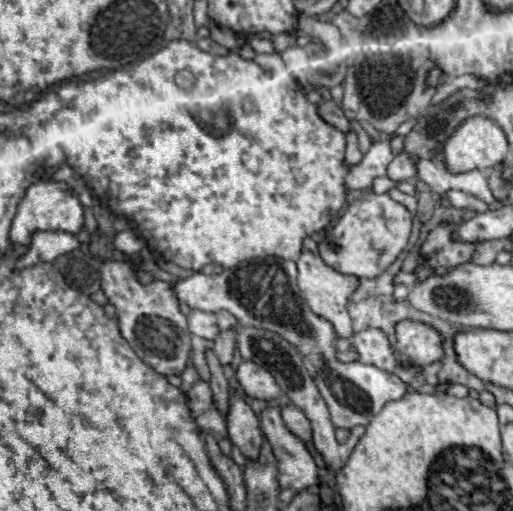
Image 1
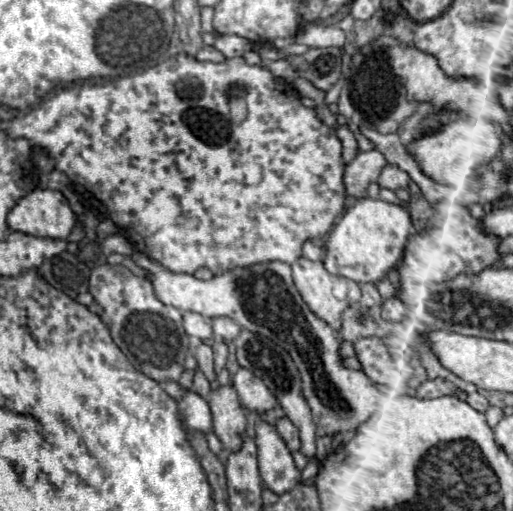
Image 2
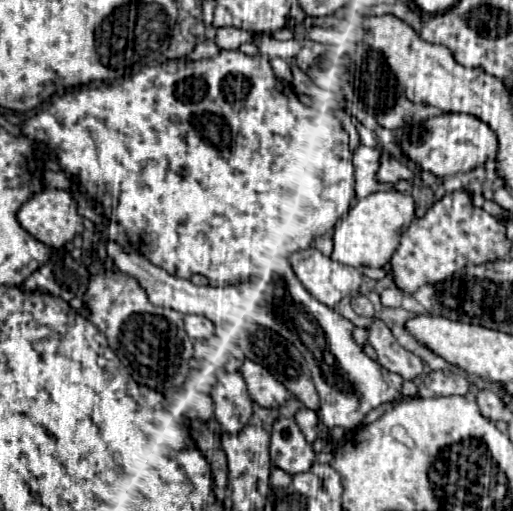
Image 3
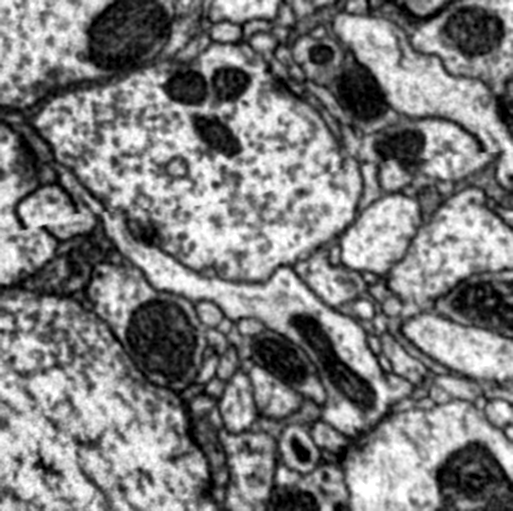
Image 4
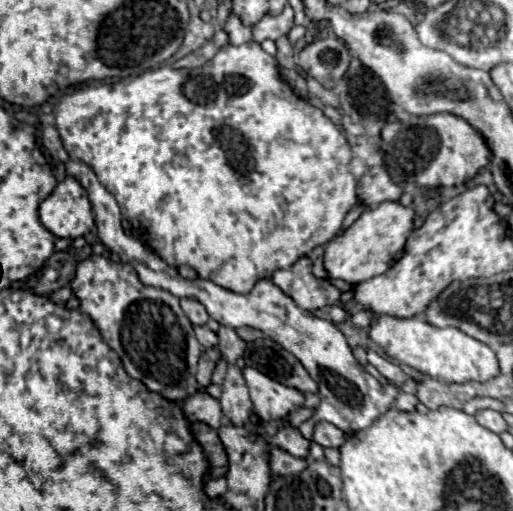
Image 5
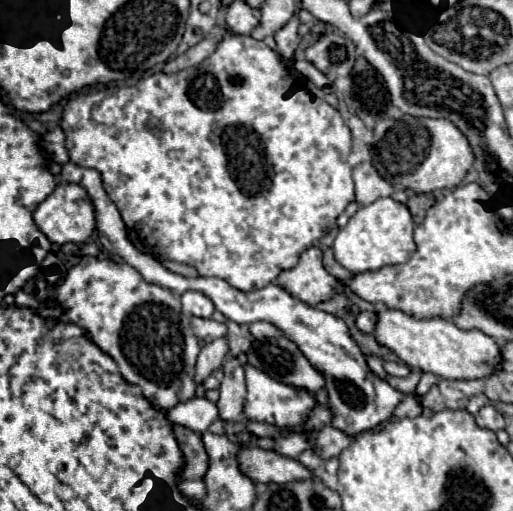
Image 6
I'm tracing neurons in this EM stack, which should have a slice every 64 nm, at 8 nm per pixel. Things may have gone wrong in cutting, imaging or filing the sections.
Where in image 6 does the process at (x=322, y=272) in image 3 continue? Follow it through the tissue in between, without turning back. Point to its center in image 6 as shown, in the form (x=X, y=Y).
(x=309, y=280)

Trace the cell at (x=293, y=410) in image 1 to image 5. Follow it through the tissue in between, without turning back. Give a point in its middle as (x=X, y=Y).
(x=325, y=435)

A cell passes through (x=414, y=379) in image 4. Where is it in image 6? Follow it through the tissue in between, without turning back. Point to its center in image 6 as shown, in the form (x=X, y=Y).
(x=395, y=369)

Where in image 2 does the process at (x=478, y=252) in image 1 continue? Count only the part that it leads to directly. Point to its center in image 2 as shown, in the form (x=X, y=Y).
(x=511, y=245)

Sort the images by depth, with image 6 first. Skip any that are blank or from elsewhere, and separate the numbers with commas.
6, 5, 4, 3, 2, 1

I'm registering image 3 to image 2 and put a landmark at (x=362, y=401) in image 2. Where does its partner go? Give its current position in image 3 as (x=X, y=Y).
(x=373, y=388)

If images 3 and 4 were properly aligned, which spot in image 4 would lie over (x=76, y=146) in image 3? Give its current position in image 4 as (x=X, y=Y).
(x=70, y=142)

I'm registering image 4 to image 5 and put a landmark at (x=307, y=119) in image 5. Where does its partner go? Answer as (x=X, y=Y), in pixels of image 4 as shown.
(x=301, y=115)

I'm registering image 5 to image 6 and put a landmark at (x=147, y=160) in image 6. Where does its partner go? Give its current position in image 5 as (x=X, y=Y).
(x=143, y=154)

